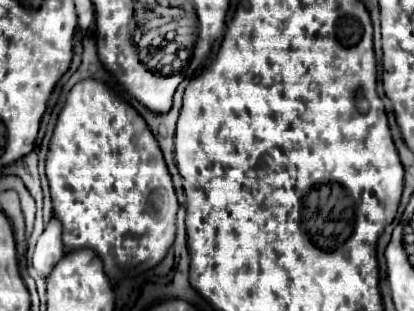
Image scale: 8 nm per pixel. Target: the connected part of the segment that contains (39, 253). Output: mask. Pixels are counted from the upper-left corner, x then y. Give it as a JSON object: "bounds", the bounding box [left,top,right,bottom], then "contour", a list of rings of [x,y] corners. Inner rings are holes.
{"bounds":[33,216,63,276],"contour":[[[53,216],[37,240],[37,246],[33,252],[33,266],[39,274],[47,276],[61,258],[63,258],[61,226],[59,226],[59,220]]]}

